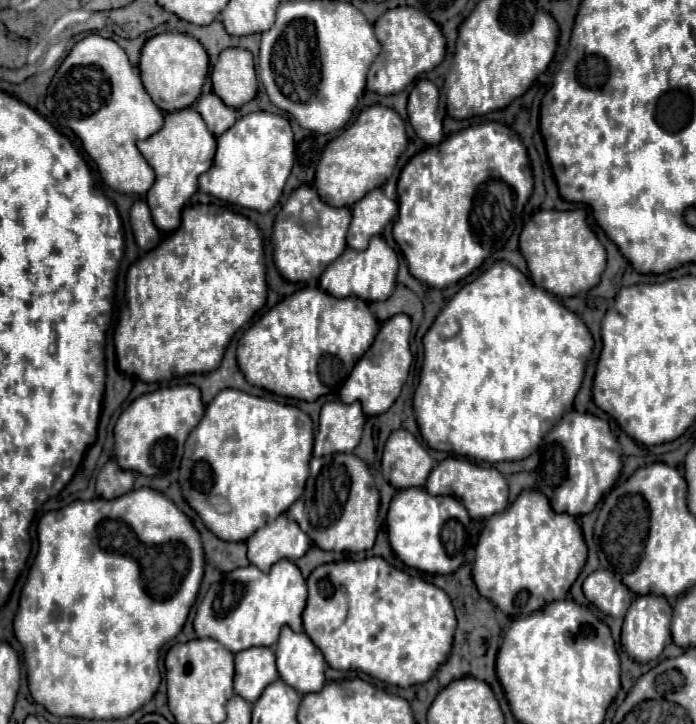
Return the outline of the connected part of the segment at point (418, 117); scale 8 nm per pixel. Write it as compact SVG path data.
M418 80L408 98L408 116L418 138L422 138L426 144L438 144L438 140L445 137L443 125L438 136L434 126L430 126L430 122L434 122L436 118L436 110L438 110L438 88L430 80Z

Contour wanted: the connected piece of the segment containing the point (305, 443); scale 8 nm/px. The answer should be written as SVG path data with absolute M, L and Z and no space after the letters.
M228 388L228 390L222 390L220 394L216 394L216 398L206 406L206 412L200 420L200 424L190 432L188 436L188 442L186 442L186 452L184 452L184 458L182 458L182 464L180 464L180 488L182 488L182 496L186 498L186 502L190 504L190 508L194 508L198 512L198 516L202 518L202 522L206 524L206 528L216 534L220 540L226 540L226 542L244 542L248 540L256 530L260 530L268 520L274 520L276 516L284 514L304 492L304 486L306 486L306 478L308 478L308 462L312 458L312 440L314 440L314 434L312 434L312 420L308 414L304 414L300 408L296 406L288 406L288 404L278 404L274 400L266 400L266 398L258 398L258 396L250 396L242 390L234 390L234 388Z

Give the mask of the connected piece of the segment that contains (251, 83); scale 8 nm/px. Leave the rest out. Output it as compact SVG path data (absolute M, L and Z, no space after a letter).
M228 48L212 66L212 90L228 108L240 108L258 92L254 58L248 50Z

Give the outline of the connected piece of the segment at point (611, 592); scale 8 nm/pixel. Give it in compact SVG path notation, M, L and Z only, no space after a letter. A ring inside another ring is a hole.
M596 570L584 580L584 596L600 612L608 616L624 616L634 594L624 588L618 576L612 576L608 570Z

